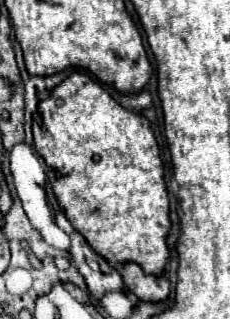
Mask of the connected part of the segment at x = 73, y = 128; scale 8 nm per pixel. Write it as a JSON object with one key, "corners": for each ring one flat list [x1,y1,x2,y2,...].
{"corners":[[73,73,51,97,41,101,33,115,35,149,47,163,47,177,69,223,87,243,111,265,137,263,149,275,161,275,169,261,167,235,171,231,169,195,163,181,163,163,151,131,151,123,133,111,123,109,89,75]]}

